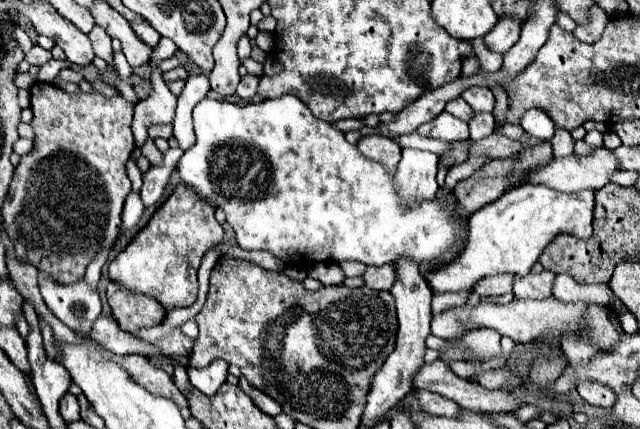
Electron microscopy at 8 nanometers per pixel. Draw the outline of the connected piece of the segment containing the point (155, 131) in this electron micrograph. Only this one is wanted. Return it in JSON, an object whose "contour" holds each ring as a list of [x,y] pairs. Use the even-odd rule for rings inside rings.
{"contour":[[[157,124],[157,126],[151,126],[149,128],[149,138],[155,140],[155,138],[165,138],[169,140],[173,136],[173,126],[171,124]]]}

